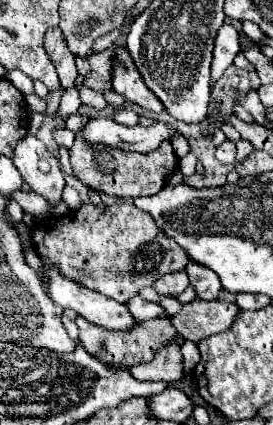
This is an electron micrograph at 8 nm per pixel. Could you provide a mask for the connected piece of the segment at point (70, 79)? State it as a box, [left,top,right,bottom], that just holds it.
[44,29,78,89]

